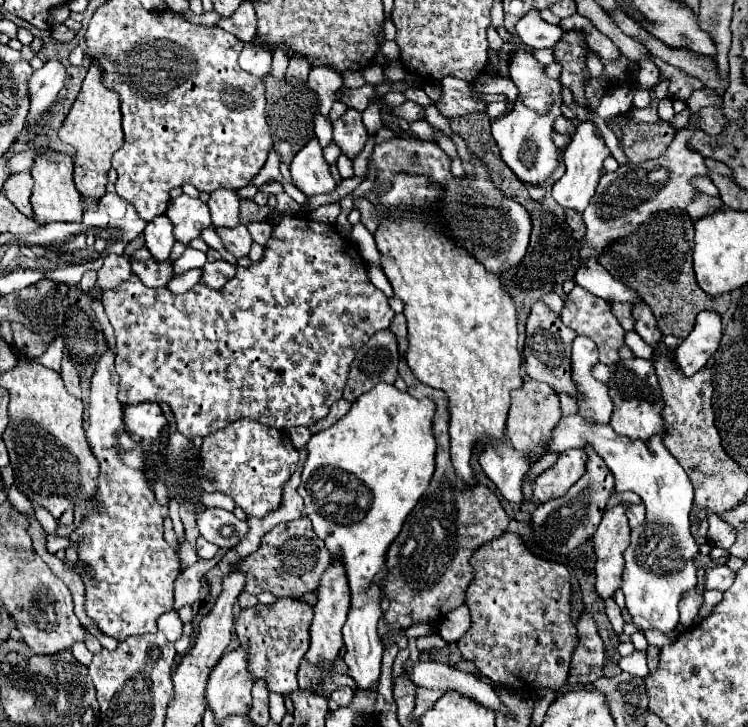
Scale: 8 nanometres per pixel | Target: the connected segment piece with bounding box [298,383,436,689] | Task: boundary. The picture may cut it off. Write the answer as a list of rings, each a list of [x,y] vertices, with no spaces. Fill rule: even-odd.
[[[380,383],[368,393],[360,395],[336,425],[314,433],[308,441],[308,457],[302,467],[302,483],[298,487],[300,497],[306,505],[306,515],[312,521],[314,531],[326,543],[332,557],[336,557],[344,569],[348,587],[352,593],[352,605],[348,611],[348,621],[342,629],[348,665],[348,675],[356,681],[358,689],[370,689],[380,677],[380,661],[384,645],[376,633],[376,623],[382,615],[380,601],[384,597],[382,583],[376,581],[376,575],[386,573],[386,553],[388,545],[398,537],[408,513],[416,507],[418,499],[430,485],[434,465],[436,465],[436,437],[432,433],[436,405],[430,399],[414,399],[412,395],[398,391],[394,385]],[[328,477],[320,491],[314,491],[314,483]]]

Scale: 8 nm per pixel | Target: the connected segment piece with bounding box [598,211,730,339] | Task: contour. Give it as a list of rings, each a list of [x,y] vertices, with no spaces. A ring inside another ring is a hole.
[[[686,211],[680,213],[654,213],[636,233],[618,239],[600,255],[600,265],[612,273],[618,281],[640,293],[642,301],[650,305],[660,331],[672,333],[678,339],[686,339],[694,327],[696,315],[704,309],[724,313],[730,305],[730,293],[720,297],[708,297],[698,285],[692,271],[692,245],[694,245],[694,221]]]

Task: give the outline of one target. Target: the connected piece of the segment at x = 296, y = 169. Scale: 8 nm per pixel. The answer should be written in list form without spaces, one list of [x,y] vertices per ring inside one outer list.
[[[316,135],[296,153],[296,157],[292,159],[290,171],[292,171],[294,185],[304,195],[330,193],[336,189],[336,181],[330,173],[326,159],[322,157],[322,147]]]

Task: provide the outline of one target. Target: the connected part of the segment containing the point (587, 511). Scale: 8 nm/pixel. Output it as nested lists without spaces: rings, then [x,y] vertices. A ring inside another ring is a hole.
[[[586,445],[582,449],[588,455],[586,473],[578,479],[578,483],[566,495],[538,505],[538,509],[532,515],[534,539],[546,551],[552,551],[558,555],[568,555],[576,545],[580,545],[582,541],[586,541],[588,537],[592,537],[596,533],[602,513],[606,509],[606,503],[608,503],[610,495],[614,493],[614,477],[612,477],[612,471],[604,465],[604,459],[600,459],[594,453],[592,445]]]

